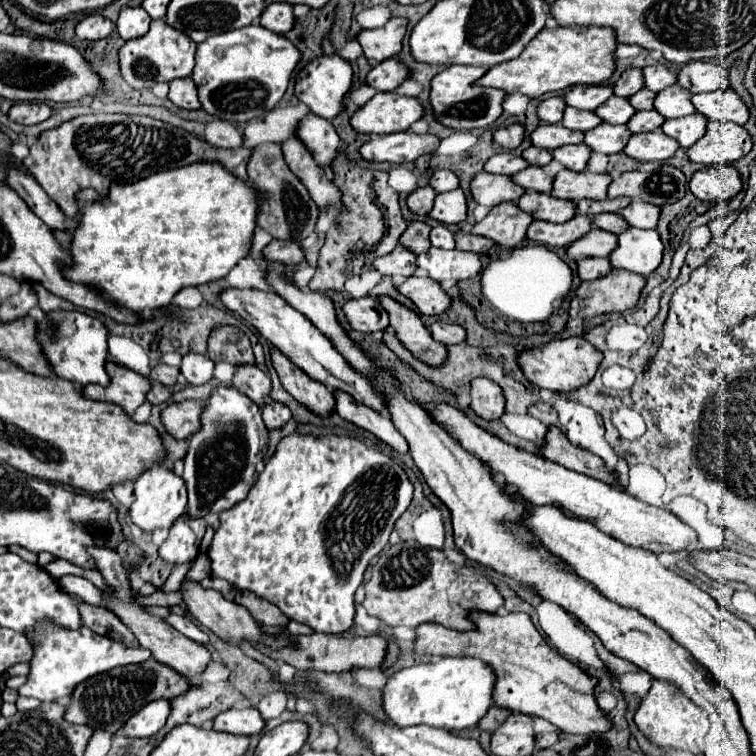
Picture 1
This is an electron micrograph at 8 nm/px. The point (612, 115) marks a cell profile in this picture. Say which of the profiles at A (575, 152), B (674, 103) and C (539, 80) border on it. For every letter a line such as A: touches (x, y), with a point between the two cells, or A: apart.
A: apart
B: apart
C: apart

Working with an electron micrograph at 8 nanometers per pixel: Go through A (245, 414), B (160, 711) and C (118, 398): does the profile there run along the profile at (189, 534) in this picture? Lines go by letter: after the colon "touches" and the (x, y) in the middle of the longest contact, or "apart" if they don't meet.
A: touches (193, 517)
B: apart
C: apart

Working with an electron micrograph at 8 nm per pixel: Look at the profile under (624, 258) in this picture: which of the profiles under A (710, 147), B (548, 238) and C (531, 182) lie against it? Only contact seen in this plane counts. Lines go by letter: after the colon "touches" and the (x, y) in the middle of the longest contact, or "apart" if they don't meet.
A: apart
B: apart
C: apart

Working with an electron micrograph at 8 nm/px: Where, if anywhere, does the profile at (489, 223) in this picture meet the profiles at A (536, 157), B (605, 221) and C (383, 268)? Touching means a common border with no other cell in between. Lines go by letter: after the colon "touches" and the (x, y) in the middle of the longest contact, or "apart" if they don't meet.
A: apart
B: apart
C: apart

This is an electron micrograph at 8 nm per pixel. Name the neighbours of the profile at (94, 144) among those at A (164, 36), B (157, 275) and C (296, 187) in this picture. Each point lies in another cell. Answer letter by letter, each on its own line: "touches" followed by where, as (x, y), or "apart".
A: apart
B: touches (150, 176)
C: touches (247, 165)

